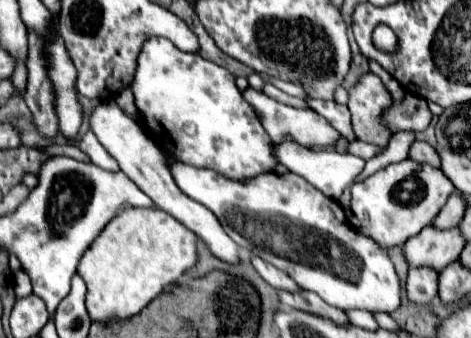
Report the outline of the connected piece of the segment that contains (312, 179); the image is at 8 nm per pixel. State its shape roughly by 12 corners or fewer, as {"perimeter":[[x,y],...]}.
{"perimeter":[[290,136],[272,146],[280,164],[338,200],[364,160],[314,150]]}

